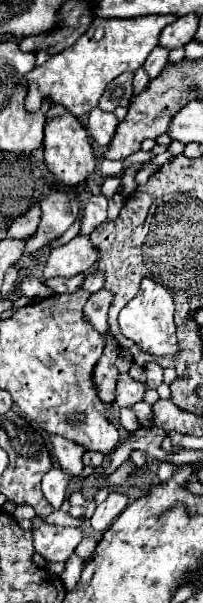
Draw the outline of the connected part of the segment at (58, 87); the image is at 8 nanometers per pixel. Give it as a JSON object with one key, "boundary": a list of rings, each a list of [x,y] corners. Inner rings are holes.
{"boundary":[[[141,16],[141,18],[95,18],[95,24],[67,50],[49,56],[41,66],[35,66],[27,78],[29,78],[29,94],[25,100],[25,106],[35,112],[39,110],[41,102],[49,98],[53,104],[65,106],[73,116],[89,114],[105,86],[117,78],[123,72],[135,72],[143,66],[149,52],[159,44],[161,30],[175,22],[179,16]],[[97,26],[105,28],[105,36],[101,40],[93,38],[93,32]]]}

